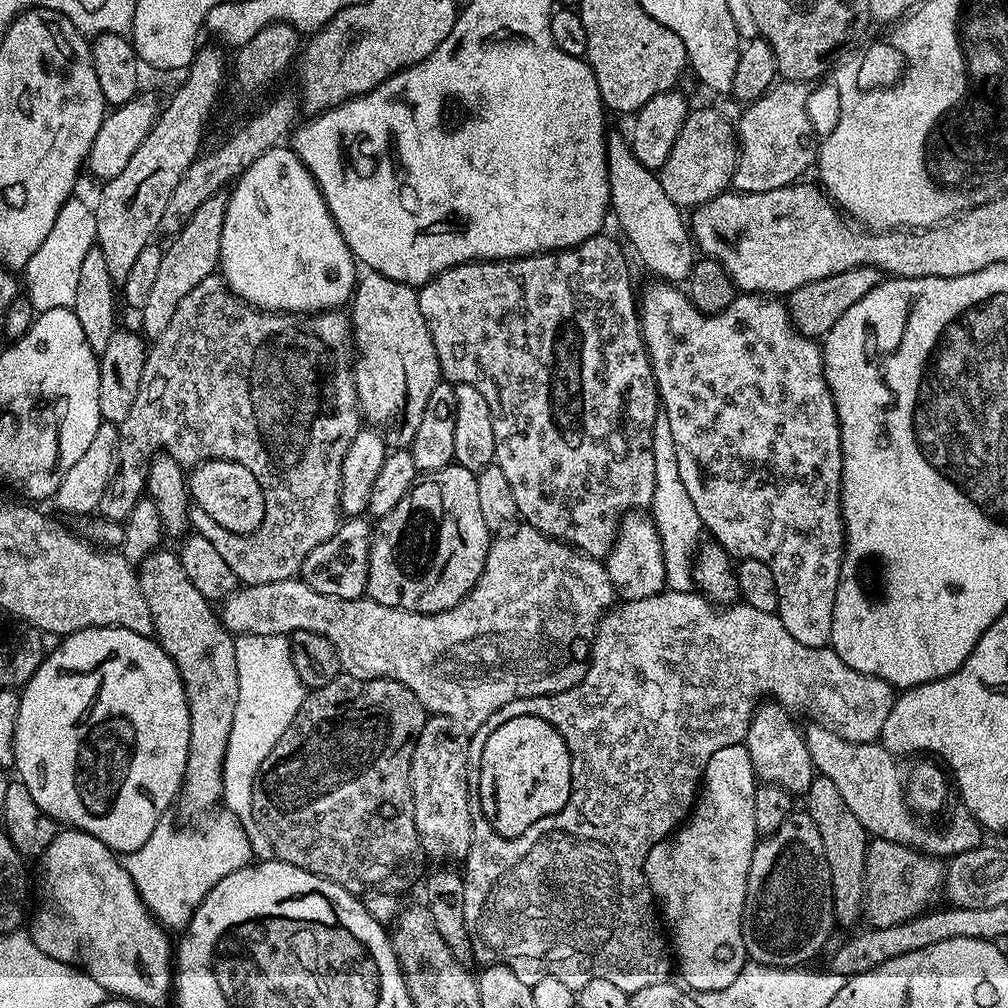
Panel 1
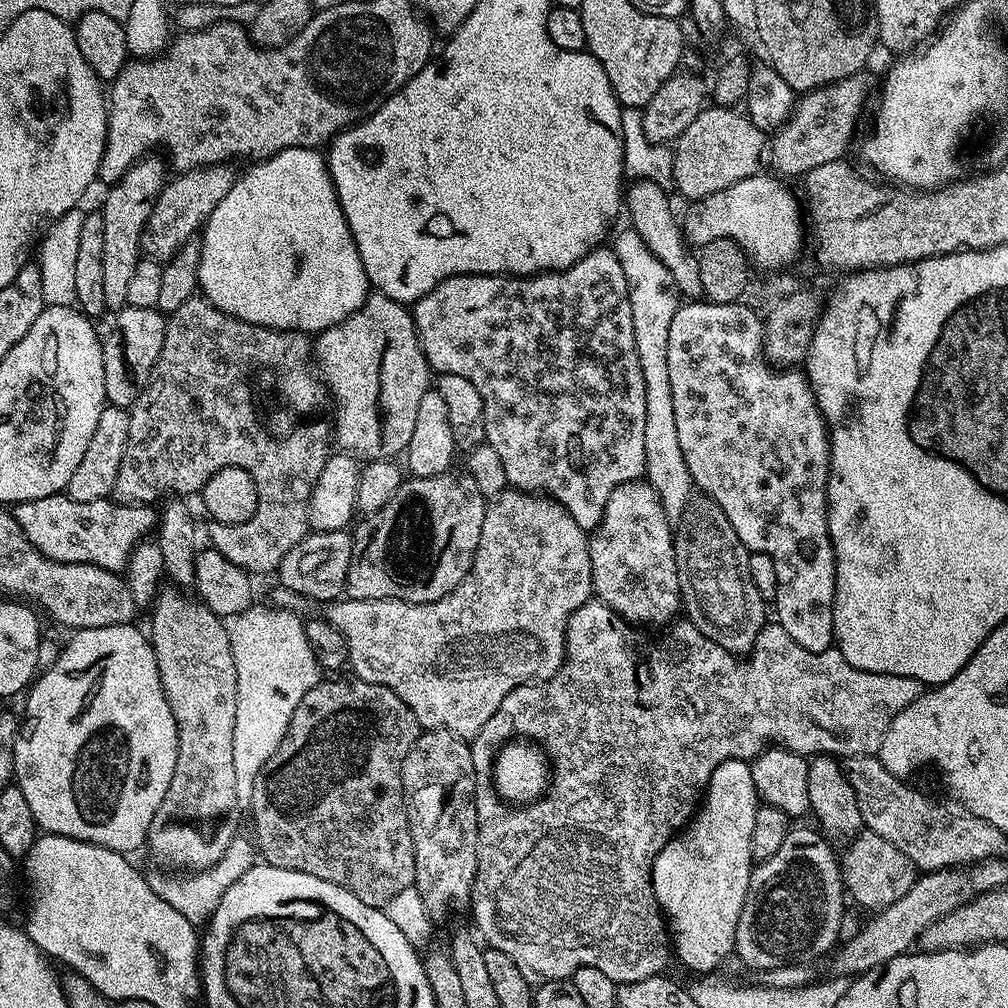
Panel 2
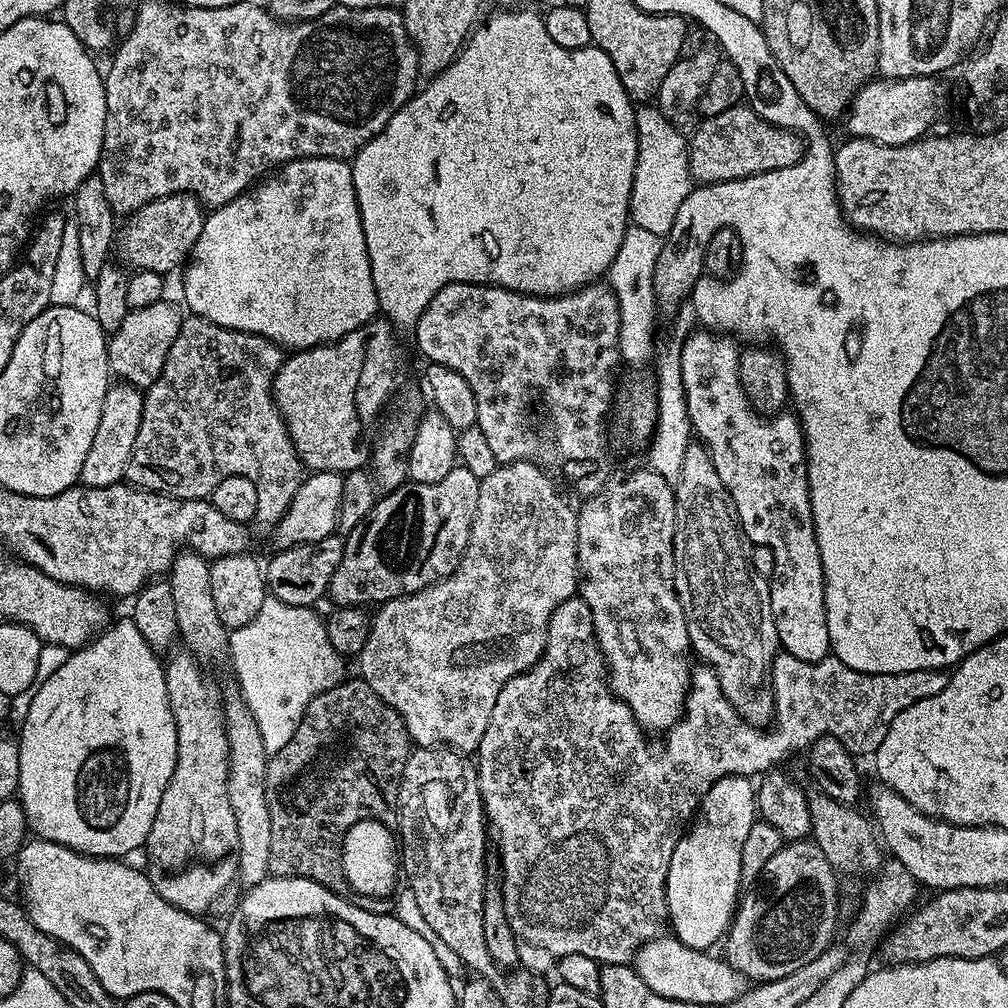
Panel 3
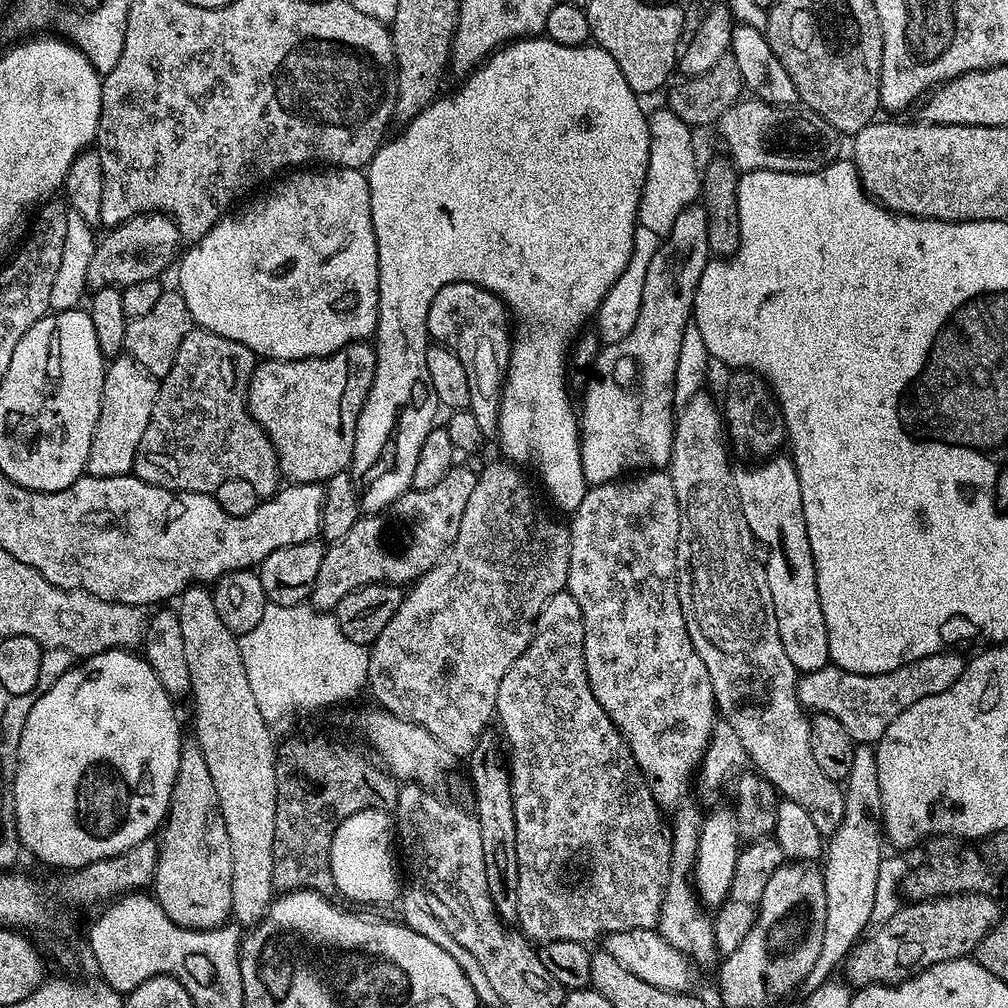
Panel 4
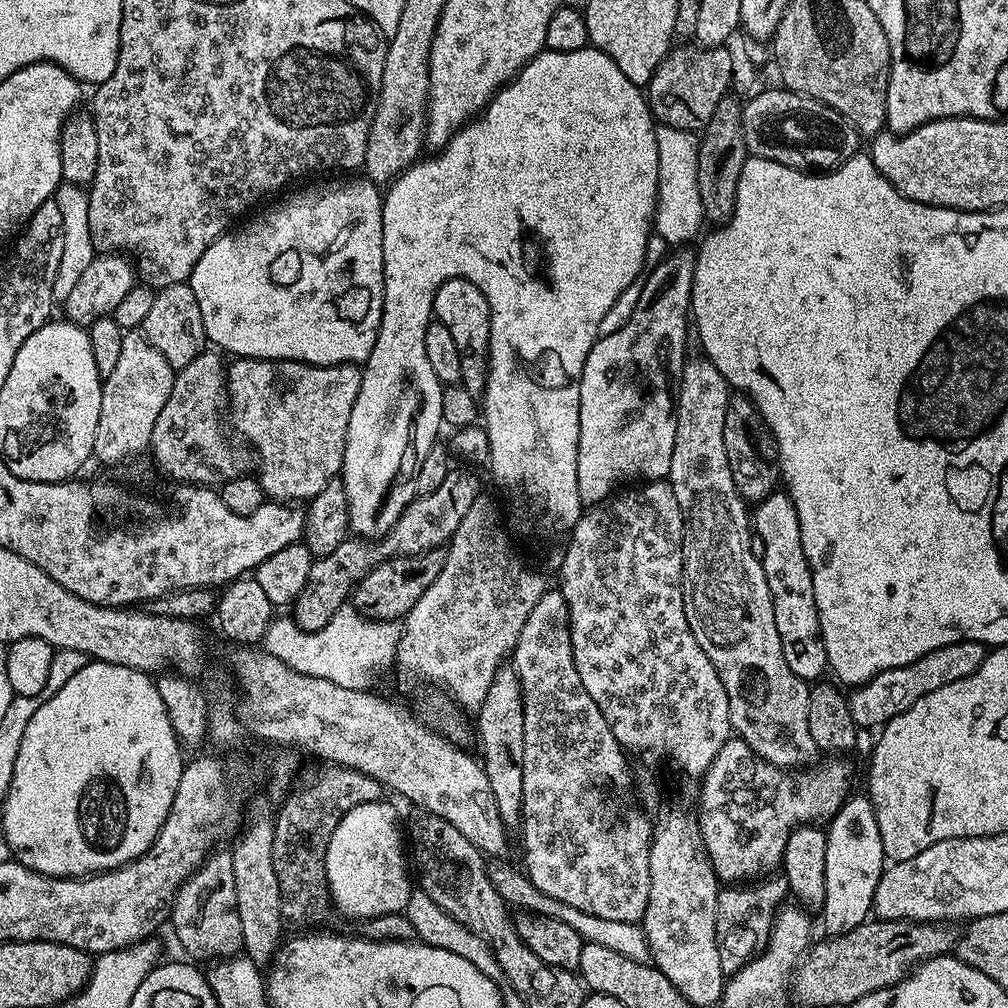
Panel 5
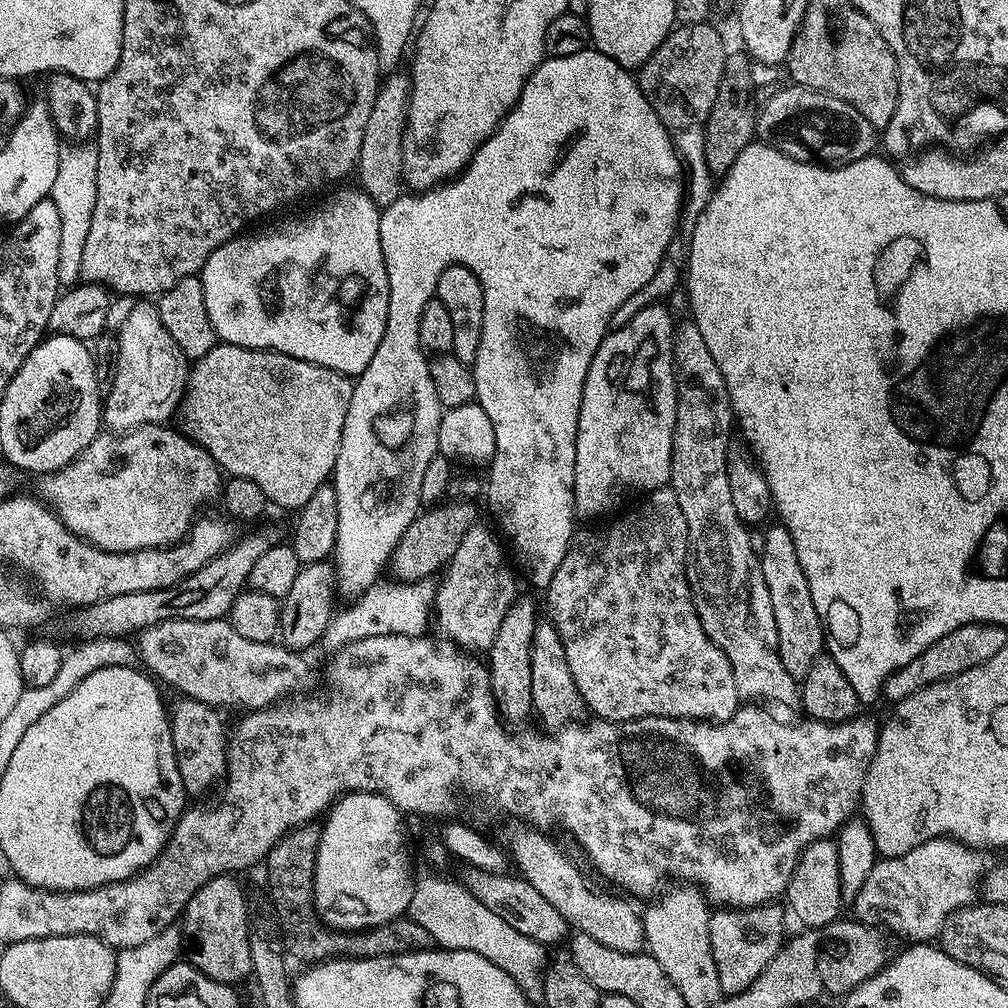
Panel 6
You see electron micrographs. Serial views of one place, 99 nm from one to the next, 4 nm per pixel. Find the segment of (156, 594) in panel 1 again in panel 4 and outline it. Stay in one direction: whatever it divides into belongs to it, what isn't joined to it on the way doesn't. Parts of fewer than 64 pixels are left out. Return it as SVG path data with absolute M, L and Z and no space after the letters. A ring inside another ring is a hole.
M196 742L181 747L166 828L172 833L158 844L154 899L179 928L219 928L229 923L234 854L230 852L230 834L226 834L210 766L206 766L206 758Z

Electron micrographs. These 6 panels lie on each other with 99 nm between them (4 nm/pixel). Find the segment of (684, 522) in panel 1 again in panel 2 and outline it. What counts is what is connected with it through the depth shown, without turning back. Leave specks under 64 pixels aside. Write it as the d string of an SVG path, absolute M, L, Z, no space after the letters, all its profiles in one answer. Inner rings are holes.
M631 228L620 231L612 249L626 277L630 295L630 310L634 325L638 363L642 366L642 378L646 382L646 483L658 494L662 510L669 521L675 522L688 509L694 490L690 470L682 458L682 446L678 446L678 429L674 423L674 397L670 395L670 373L666 367L667 339L671 319L680 302L671 288L669 271L662 266L642 236ZM677 299L677 300L676 300Z

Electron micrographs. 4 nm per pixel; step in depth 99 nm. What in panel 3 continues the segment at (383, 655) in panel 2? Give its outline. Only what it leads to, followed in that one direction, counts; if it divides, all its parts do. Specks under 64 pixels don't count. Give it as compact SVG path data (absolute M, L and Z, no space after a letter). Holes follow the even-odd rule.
M519 460L513 464L499 465L490 474L483 476L478 490L478 506L474 510L474 522L470 526L468 545L456 569L446 578L431 584L429 588L423 588L409 596L399 596L397 600L387 600L385 604L375 609L376 616L374 612L371 617L368 637L358 657L359 675L370 686L370 690L374 690L378 698L382 698L382 702L386 702L399 714L408 731L408 739L413 745L422 748L443 746L455 748L457 752L465 754L475 753L476 747L480 745L482 734L486 734L486 725L490 723L490 714L494 710L494 702L498 702L498 694L502 694L502 686L506 686L510 678L534 667L538 658L544 653L550 614L554 614L554 610L562 602L573 599L577 595L580 582L577 509L571 508L560 497L560 492L552 485L551 478L538 465L539 463L531 460Z

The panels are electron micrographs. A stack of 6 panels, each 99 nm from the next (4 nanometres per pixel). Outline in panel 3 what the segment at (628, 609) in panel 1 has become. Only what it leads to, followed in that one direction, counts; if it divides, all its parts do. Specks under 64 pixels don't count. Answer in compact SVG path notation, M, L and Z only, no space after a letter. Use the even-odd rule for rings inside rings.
M573 598L562 602L554 614L550 614L550 626L546 634L546 646L544 653L538 658L538 662L528 671L510 678L506 686L502 686L502 694L498 694L498 702L494 702L494 710L490 714L490 723L486 725L486 734L482 734L480 745L474 753L474 763L478 774L478 786L480 797L484 803L484 815L487 827L494 837L494 844L500 847L500 868L504 871L504 909L506 918L510 922L510 930L516 935L517 941L529 944L532 948L541 948L549 952L552 958L559 958L566 954L586 954L586 958L594 958L597 964L627 964L633 963L633 956L644 944L665 935L669 927L668 907L666 906L666 870L670 870L670 854L674 854L674 846L678 846L680 837L684 835L694 813L699 809L701 800L718 782L718 778L727 776L759 777L761 774L775 769L783 762L786 756L792 756L795 752L803 753L811 748L812 743L818 738L830 735L838 738L842 746L857 758L871 757L882 746L882 738L886 738L886 730L906 706L914 706L914 702L922 702L922 698L934 698L934 694L946 690L946 682L949 678L947 671L935 668L934 670L910 670L902 674L866 674L846 666L835 656L829 655L816 664L814 662L802 662L794 658L794 654L780 650L777 651L772 663L772 693L776 703L774 723L765 730L763 727L748 724L730 706L728 699L722 694L718 678L714 670L707 666L693 667L688 682L688 696L684 699L684 715L678 723L669 728L663 737L664 745L655 748L651 744L634 714L614 695L608 686L608 677L604 667L604 655L600 653L600 647L596 641L594 622L590 614L590 606L579 598Z

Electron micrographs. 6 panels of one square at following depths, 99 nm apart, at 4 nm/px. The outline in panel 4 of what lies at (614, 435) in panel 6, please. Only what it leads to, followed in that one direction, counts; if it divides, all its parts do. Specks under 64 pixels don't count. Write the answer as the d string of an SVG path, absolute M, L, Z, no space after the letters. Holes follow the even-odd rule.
M692 206L661 239L657 253L646 261L648 268L633 329L616 343L603 345L596 354L596 373L584 392L584 409L578 412L582 466L590 486L611 484L641 470L664 470L672 459L676 371L678 358L684 351L684 328L690 323L696 287L710 259L707 225L708 215L704 207Z

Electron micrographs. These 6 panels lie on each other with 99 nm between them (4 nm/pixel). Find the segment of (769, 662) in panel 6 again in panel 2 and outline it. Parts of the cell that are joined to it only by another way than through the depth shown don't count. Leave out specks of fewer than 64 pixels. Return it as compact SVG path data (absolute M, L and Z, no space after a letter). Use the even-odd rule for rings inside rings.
M707 498L693 499L688 509L675 521L672 545L674 558L678 566L678 586L680 598L686 618L706 638L710 638L718 646L733 654L747 654L752 650L761 628L766 623L764 607L766 601L751 581L750 570L747 568L749 551L744 543L734 534L734 528L722 514L722 510ZM862 830L850 846L845 848L848 849L844 856L842 852L839 857L840 875L847 895L851 899L853 896L864 908L879 910L898 902L898 898L902 898L902 894L906 894L906 890L910 890L910 886L914 886L918 879L918 869L912 865L910 858L906 858L898 846L886 842L886 838L878 834Z

